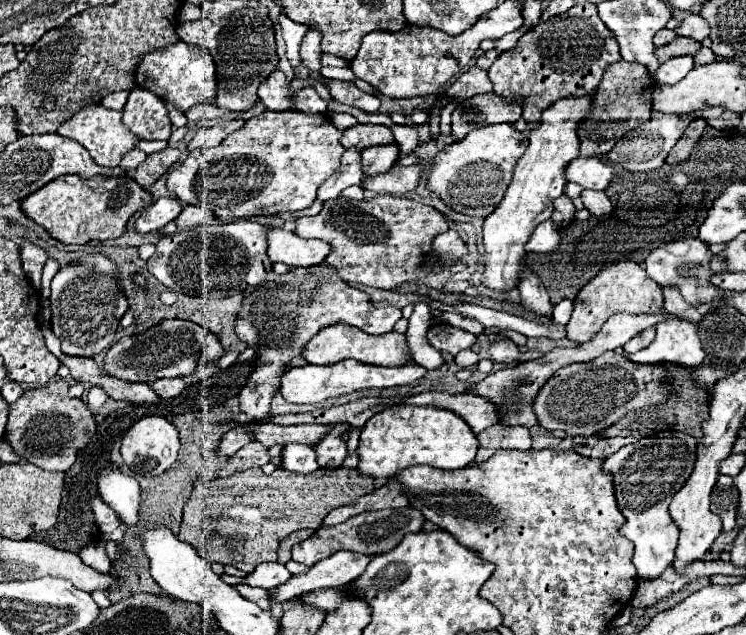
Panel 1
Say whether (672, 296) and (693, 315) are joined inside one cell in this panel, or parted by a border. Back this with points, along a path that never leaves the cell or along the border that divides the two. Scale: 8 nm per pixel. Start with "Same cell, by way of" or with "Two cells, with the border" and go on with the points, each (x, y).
Same cell, by way of (686, 315)

